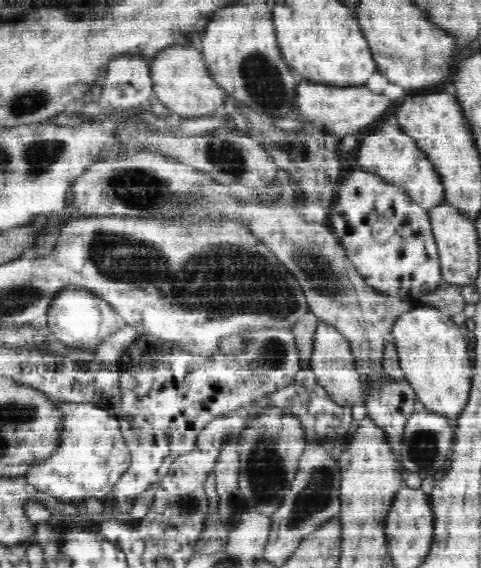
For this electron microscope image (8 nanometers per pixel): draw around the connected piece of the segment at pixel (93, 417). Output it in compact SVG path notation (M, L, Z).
M86 401L61 403L66 412L66 424L61 433L61 446L50 460L37 460L25 473L27 484L36 492L42 492L58 500L96 499L103 500L112 491L118 480L130 466L130 451L120 428L118 416L110 416L107 408Z

